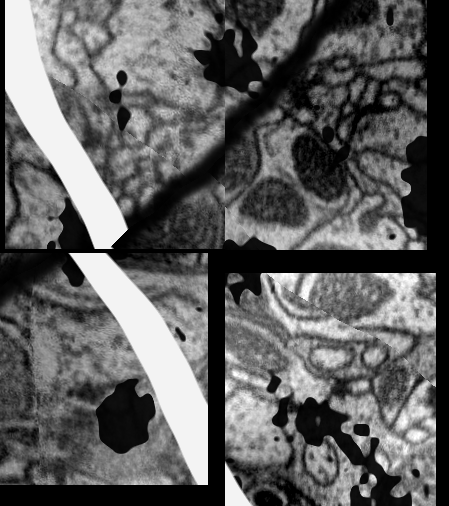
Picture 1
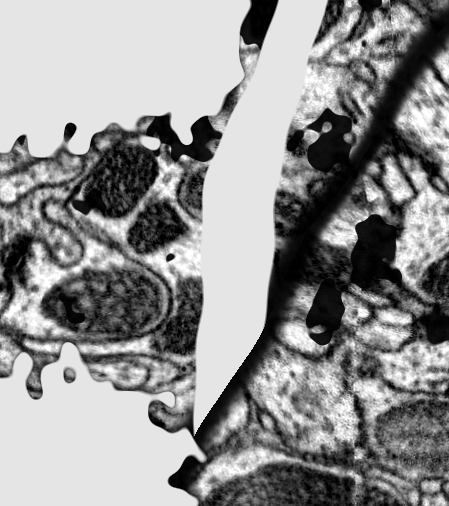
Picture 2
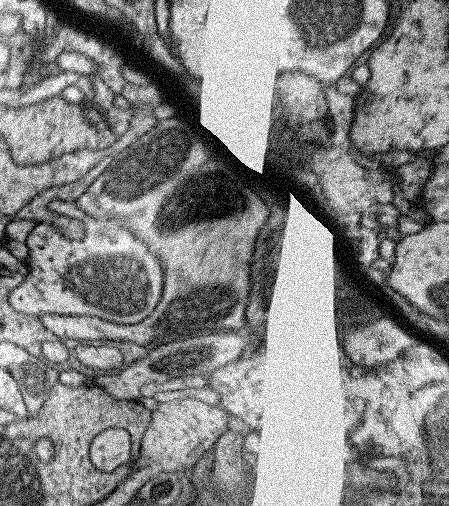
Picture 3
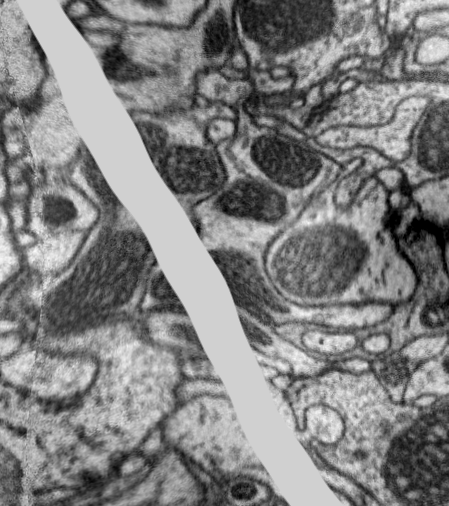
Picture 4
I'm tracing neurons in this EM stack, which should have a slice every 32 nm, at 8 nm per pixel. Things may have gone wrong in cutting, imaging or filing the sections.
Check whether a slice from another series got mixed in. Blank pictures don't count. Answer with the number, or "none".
none

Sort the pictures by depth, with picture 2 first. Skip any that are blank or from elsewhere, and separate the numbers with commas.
2, 4, 3, 1

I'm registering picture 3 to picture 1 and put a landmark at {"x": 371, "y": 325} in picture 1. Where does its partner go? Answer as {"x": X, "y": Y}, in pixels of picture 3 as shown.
{"x": 88, "y": 313}

